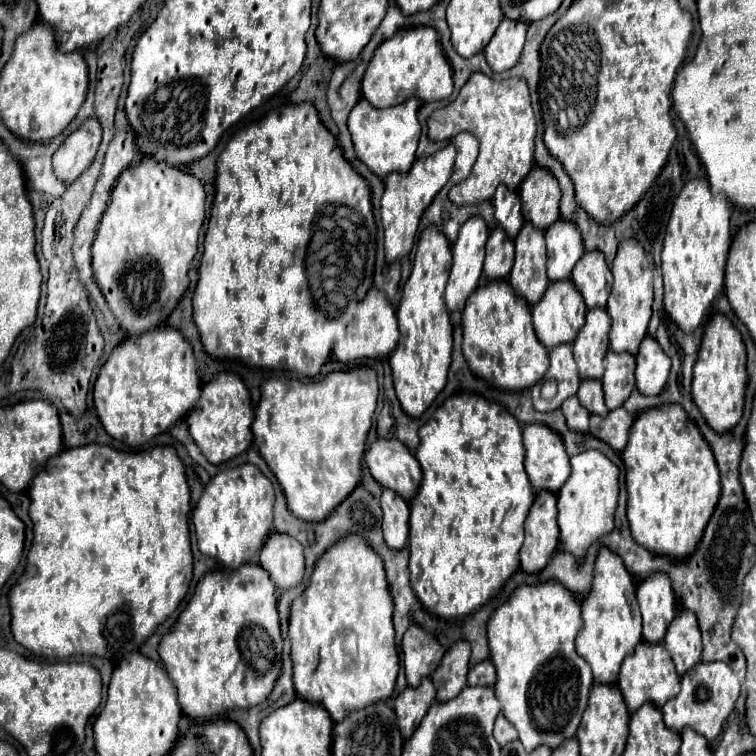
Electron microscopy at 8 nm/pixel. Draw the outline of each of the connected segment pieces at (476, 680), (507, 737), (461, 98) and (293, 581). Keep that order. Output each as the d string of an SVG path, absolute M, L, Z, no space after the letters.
M484 659L484 661L476 663L474 667L470 667L468 685L492 687L494 683L496 683L496 669L494 669L494 663L490 659Z
M498 715L496 719L496 725L494 725L494 737L500 745L506 745L506 743L512 743L518 739L516 735L516 729L512 727L512 723L508 723L508 719L504 715Z
M474 73L466 85L462 87L460 95L454 99L454 103L450 103L444 109L438 109L434 113L434 119L428 121L428 137L432 141L442 141L448 137L458 135L460 131L468 131L472 135L478 137L480 141L480 157L474 163L472 175L450 189L450 201L456 205L462 203L474 203L474 201L490 201L496 187L500 183L504 183L508 189L516 191L522 183L522 179L528 175L528 171L534 167L534 137L536 137L536 117L530 105L530 95L528 95L528 85L524 83L524 79L502 79L502 81L494 81L482 73Z
M272 533L260 551L260 565L270 573L274 585L282 591L296 587L304 577L302 545L286 535Z

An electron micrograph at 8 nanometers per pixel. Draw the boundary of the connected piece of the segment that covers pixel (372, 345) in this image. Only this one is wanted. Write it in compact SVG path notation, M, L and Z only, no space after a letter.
M372 287L368 295L358 303L354 319L346 329L346 337L336 341L332 355L340 363L348 363L348 365L352 365L358 359L378 359L378 357L390 355L396 349L398 339L400 339L400 331L398 331L398 319L392 303L388 301L386 293Z

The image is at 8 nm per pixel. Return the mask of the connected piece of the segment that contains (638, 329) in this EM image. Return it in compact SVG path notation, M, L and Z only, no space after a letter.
M626 239L624 243L620 243L616 259L612 263L612 273L614 273L614 285L606 305L606 311L612 319L610 349L616 353L636 355L642 339L648 333L648 321L652 317L652 301L654 301L652 269L640 243L636 243L634 239Z

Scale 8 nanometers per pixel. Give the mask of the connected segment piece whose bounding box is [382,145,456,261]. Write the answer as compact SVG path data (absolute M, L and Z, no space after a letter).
M454 145L444 147L442 151L416 159L408 175L400 173L390 173L384 183L386 191L382 197L382 223L384 223L384 245L386 245L386 261L396 261L404 255L408 255L414 247L414 239L418 233L420 217L436 197L436 193L448 183L452 171L454 171L454 159L456 159L456 149Z

